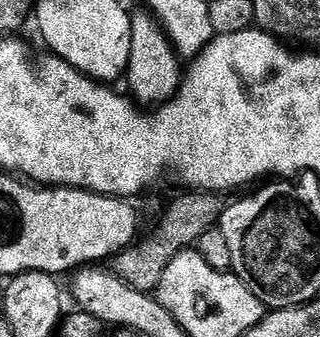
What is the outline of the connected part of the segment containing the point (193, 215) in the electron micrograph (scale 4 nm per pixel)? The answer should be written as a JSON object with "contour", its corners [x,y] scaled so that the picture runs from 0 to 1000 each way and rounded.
{"contour":[[[600,564],[559,570],[522,611],[522,626],[484,671],[484,685],[444,712],[425,715],[394,742],[363,754],[353,769],[359,822],[391,831],[428,866],[481,875],[503,843],[503,819],[516,819],[516,795],[528,795],[528,772],[566,748],[619,733],[628,700],[641,688],[675,680],[691,644],[688,579],[653,564]]]}

